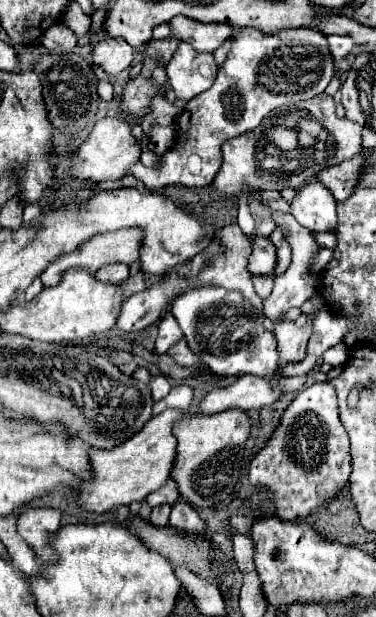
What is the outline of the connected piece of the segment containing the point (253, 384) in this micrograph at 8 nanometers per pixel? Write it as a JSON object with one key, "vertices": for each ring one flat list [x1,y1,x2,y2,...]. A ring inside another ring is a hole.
{"vertices":[[239,376,227,388,211,390,201,406,199,414,211,416,227,408,241,408,241,410,259,410,261,406,273,404,279,400,283,392,273,388,271,380,261,380,261,376]]}

